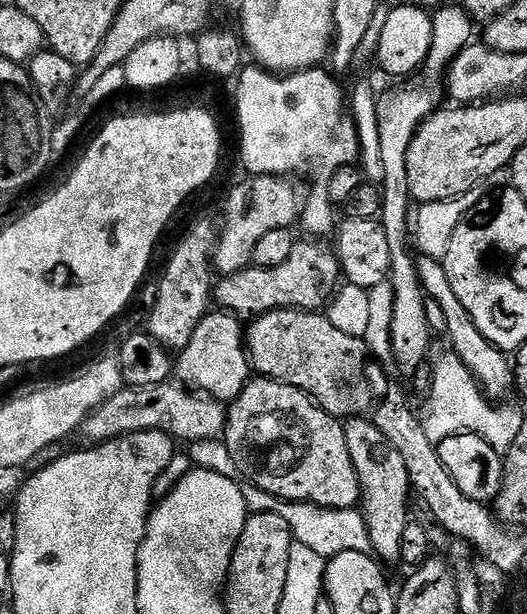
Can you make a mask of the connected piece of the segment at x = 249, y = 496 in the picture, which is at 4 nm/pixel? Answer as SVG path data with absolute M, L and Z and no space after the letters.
M251 485L242 486L242 497L246 497L249 512L278 513L278 517L282 517L282 521L286 521L286 525L290 525L293 540L314 549L314 553L318 553L326 561L334 558L338 553L366 555L371 552L370 533L366 529L366 521L359 510L350 507L330 509L313 503L295 503L289 499L279 499L270 493L259 491L257 487Z

